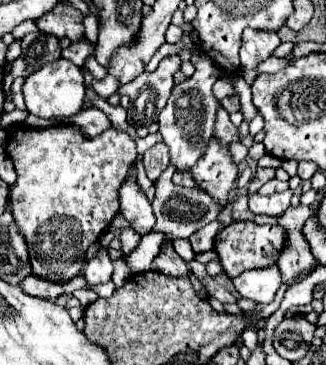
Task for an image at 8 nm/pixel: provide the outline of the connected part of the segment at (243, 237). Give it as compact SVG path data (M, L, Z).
M232 222L218 234L214 250L218 252L218 260L224 268L224 272L228 274L228 278L234 280L244 270L274 266L284 248L282 244L284 244L284 240L276 240L276 228L272 228L268 224L258 226L254 222Z

